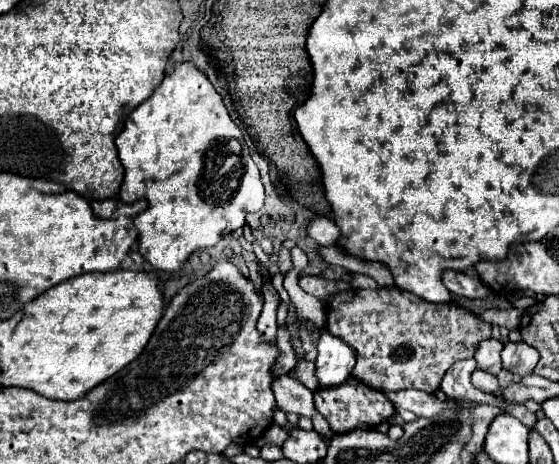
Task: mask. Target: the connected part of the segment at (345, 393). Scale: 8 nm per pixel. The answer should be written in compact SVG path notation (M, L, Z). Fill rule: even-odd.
M350 379L338 387L318 389L314 393L314 405L316 405L316 411L328 421L332 433L350 433L354 429L374 429L396 413L394 405L390 405L384 393L374 391L364 383L358 383L358 379Z

